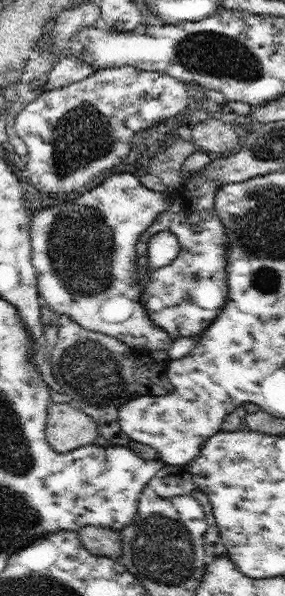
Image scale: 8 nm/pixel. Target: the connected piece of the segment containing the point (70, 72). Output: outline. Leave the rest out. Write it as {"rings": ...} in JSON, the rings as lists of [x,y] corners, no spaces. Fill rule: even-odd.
{"rings":[[[71,55],[63,56],[48,74],[44,91],[61,88],[70,85],[72,82],[79,82],[95,73],[96,68],[88,65],[85,61],[81,62],[77,57]]]}

